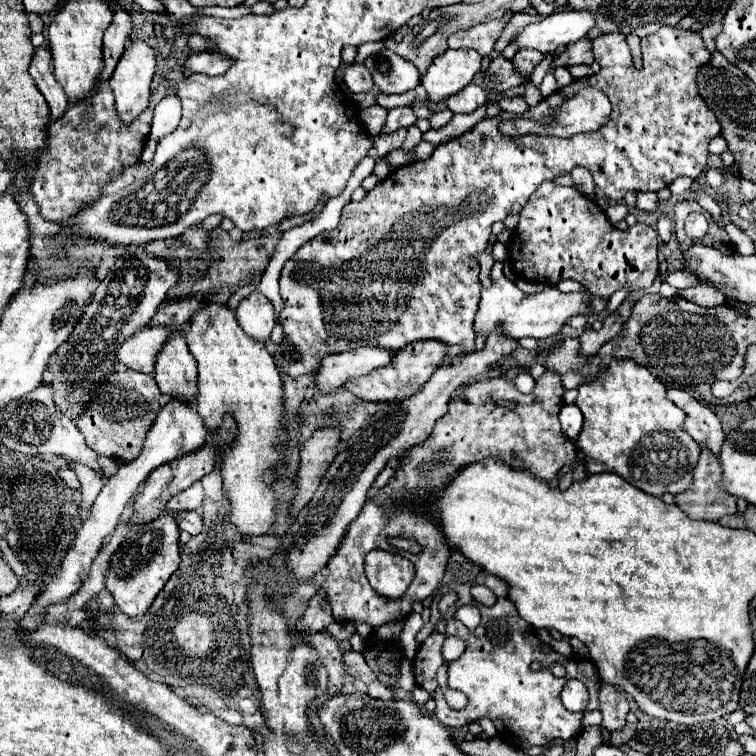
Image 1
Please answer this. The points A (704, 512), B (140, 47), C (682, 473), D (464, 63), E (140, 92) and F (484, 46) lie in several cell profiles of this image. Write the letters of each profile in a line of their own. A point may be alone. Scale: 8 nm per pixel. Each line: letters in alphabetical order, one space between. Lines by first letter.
A
B E
C
D
F

